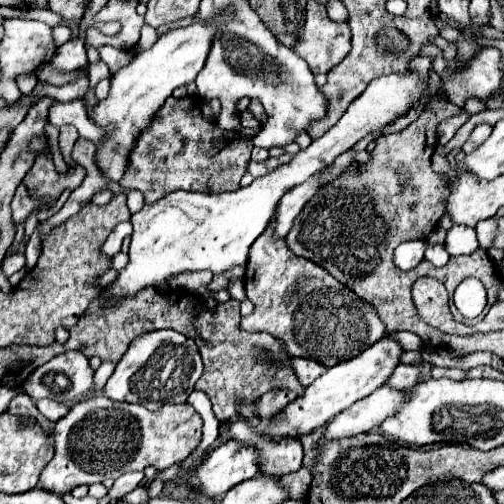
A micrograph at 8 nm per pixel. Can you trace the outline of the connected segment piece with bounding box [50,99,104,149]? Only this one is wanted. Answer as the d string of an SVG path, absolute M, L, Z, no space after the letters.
M76 99L67 103L54 103L52 109L50 109L50 123L56 125L56 127L74 125L78 129L80 137L90 139L98 149L104 141L104 131L88 119L83 99Z

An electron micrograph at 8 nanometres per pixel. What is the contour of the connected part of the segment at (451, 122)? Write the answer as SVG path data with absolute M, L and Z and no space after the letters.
M462 113L462 115L458 115L458 117L452 117L452 119L442 121L440 127L438 127L438 141L440 141L440 143L448 143L448 141L452 139L452 135L467 122L468 118L467 113Z

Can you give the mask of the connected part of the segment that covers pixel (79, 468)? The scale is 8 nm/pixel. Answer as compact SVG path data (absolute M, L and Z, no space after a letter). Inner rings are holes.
M96 395L92 399L76 403L66 417L56 421L52 437L54 437L54 457L40 475L40 487L62 495L70 493L78 485L92 485L92 483L102 483L104 479L118 479L126 471L144 471L144 467L148 465L162 471L174 463L182 463L202 439L202 419L188 403L182 405L168 403L158 411L150 413L142 405L114 403L112 399Z

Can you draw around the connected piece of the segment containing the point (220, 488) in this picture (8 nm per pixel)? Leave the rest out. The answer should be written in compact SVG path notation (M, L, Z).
M242 441L222 443L188 481L208 497L222 497L234 485L258 475L258 457L260 451L254 445Z

